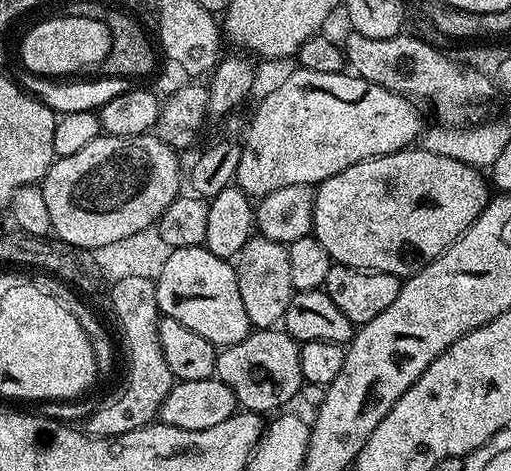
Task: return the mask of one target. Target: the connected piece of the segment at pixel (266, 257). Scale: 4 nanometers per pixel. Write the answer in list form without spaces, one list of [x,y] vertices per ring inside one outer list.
[[[255,234],[236,256],[240,301],[244,301],[244,313],[248,313],[251,328],[277,328],[288,309],[288,301],[294,295],[295,289],[292,285],[292,273],[288,269],[286,249],[285,243],[277,243]]]

